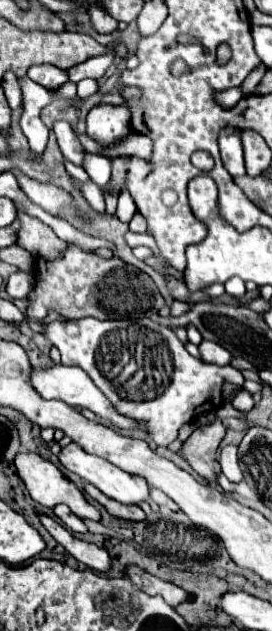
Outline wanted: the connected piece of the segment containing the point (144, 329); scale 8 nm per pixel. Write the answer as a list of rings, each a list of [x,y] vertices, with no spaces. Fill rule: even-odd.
[[[92,317],[54,321],[46,323],[44,335],[60,349],[64,365],[82,367],[116,411],[140,423],[160,447],[168,447],[184,423],[222,405],[224,381],[244,383],[238,369],[208,365],[192,357],[172,329],[146,317],[122,321],[100,321]]]

